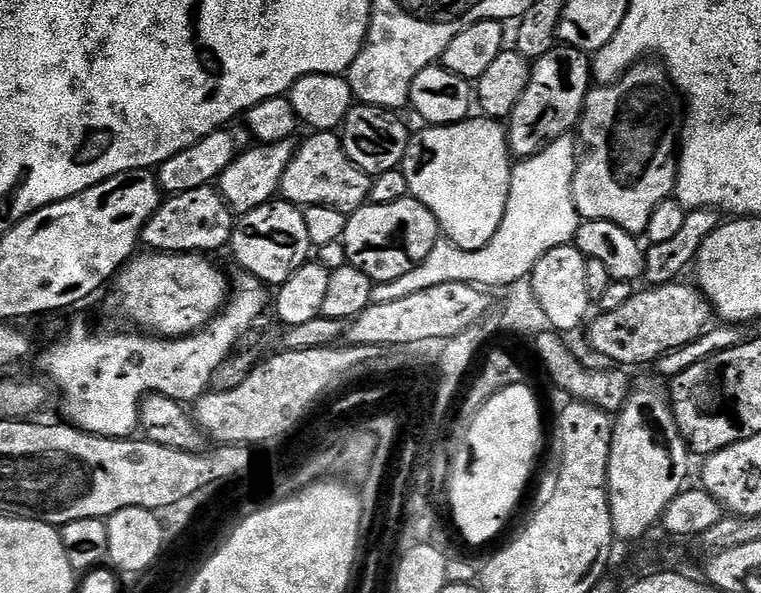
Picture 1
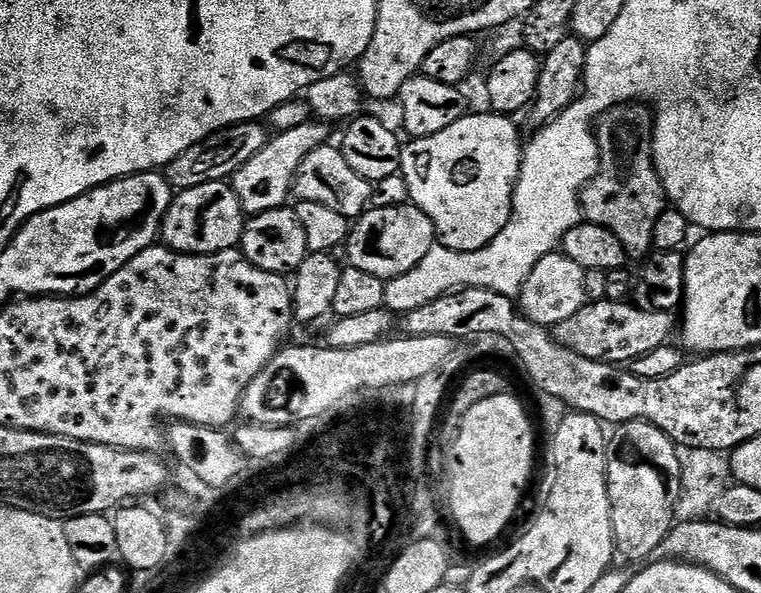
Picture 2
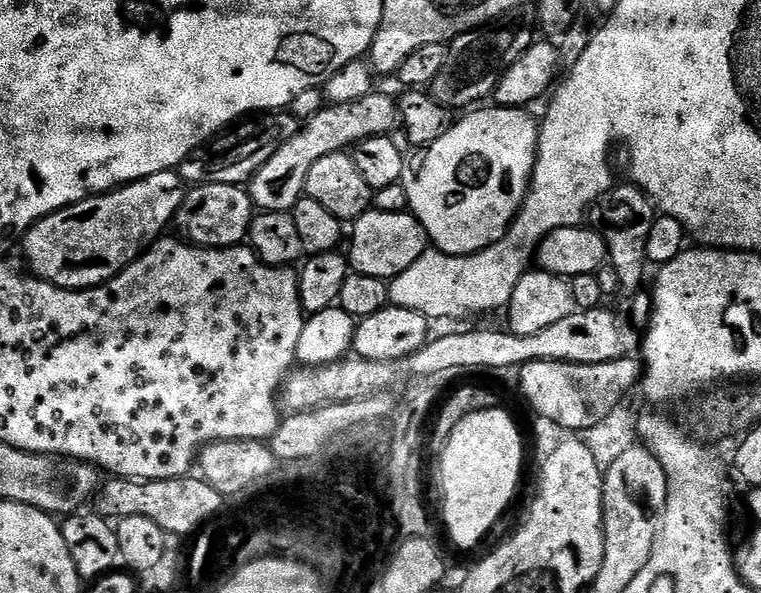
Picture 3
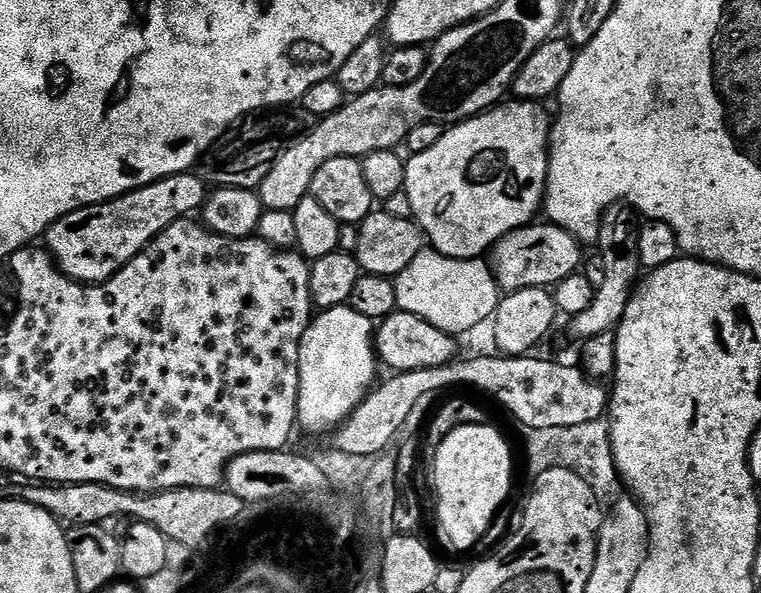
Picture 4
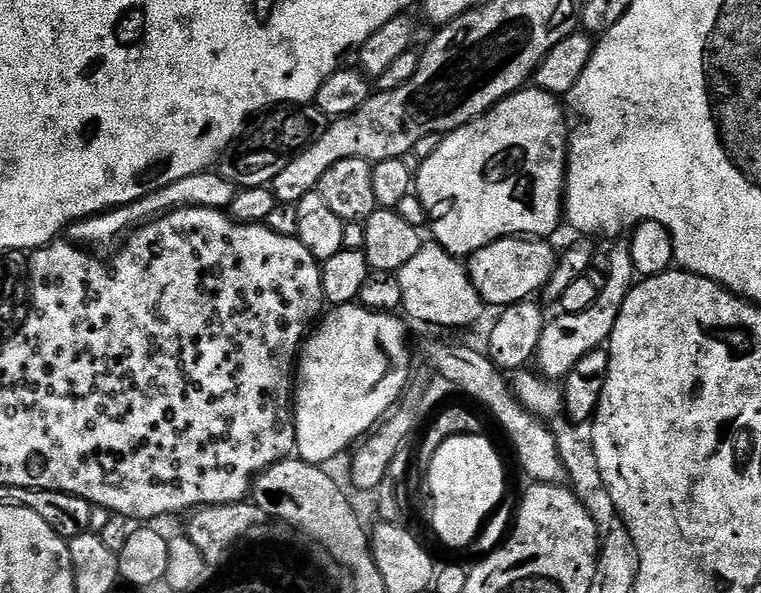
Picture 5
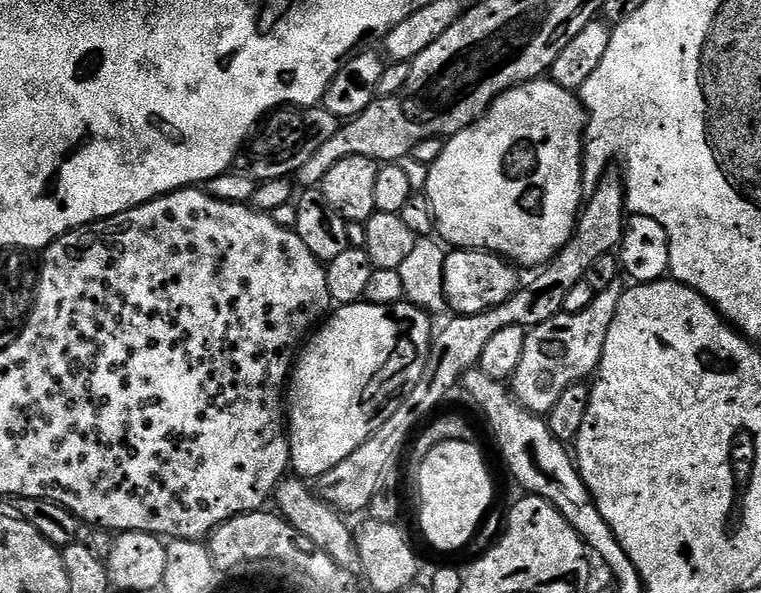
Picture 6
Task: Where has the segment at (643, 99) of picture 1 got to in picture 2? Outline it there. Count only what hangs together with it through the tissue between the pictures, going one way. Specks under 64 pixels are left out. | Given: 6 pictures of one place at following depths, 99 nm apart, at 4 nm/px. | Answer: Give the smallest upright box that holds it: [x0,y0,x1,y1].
[582,102,666,258]

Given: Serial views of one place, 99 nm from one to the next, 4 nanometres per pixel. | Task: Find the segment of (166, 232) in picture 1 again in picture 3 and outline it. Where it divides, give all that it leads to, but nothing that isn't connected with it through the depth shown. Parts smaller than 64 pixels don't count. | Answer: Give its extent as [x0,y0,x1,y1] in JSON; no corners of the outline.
[175,184,254,248]

